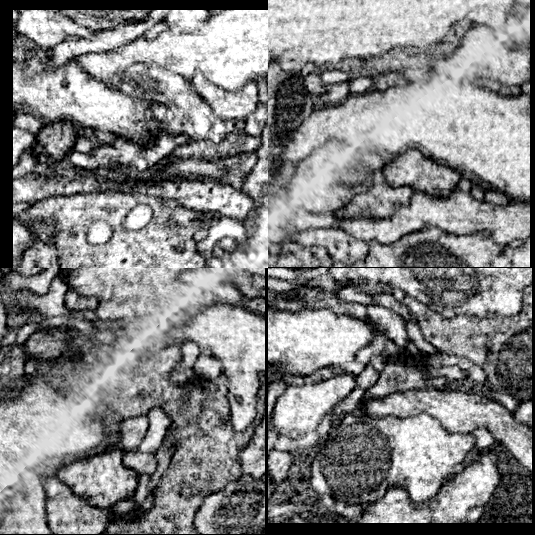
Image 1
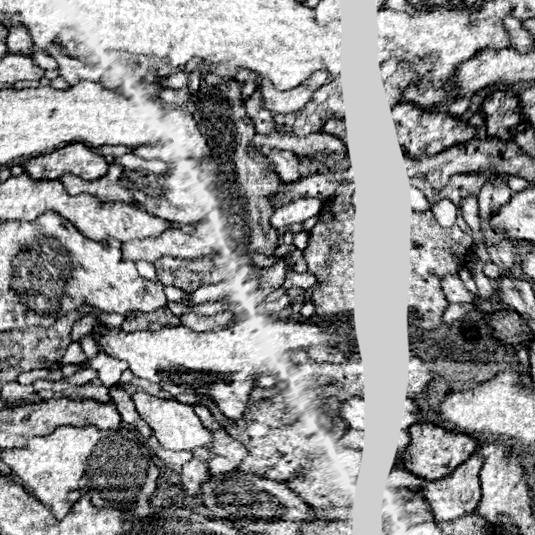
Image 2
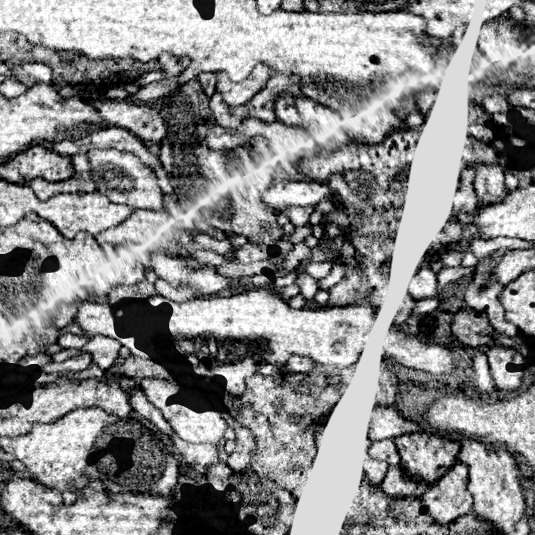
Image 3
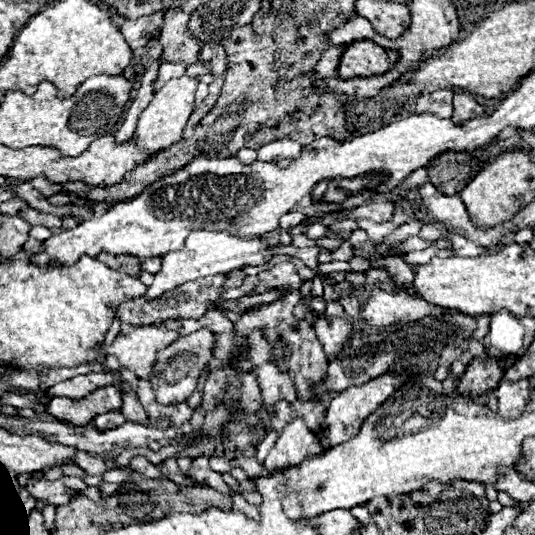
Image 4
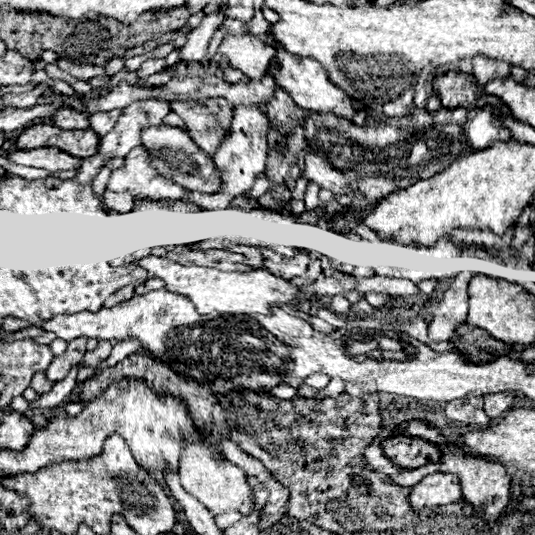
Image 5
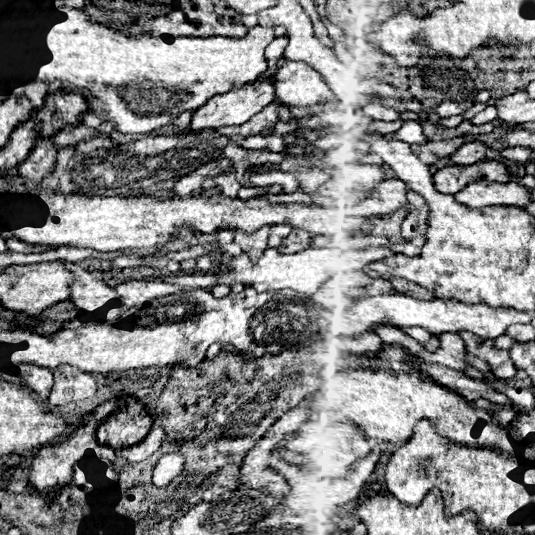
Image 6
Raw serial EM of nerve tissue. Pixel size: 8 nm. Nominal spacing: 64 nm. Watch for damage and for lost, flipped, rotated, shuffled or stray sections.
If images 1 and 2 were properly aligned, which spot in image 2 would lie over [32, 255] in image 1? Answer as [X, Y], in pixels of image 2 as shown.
[509, 233]

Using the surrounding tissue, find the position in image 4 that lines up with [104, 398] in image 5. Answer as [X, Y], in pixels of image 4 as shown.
[75, 179]

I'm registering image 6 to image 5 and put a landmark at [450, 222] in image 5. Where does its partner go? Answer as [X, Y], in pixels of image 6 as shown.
[79, 234]

